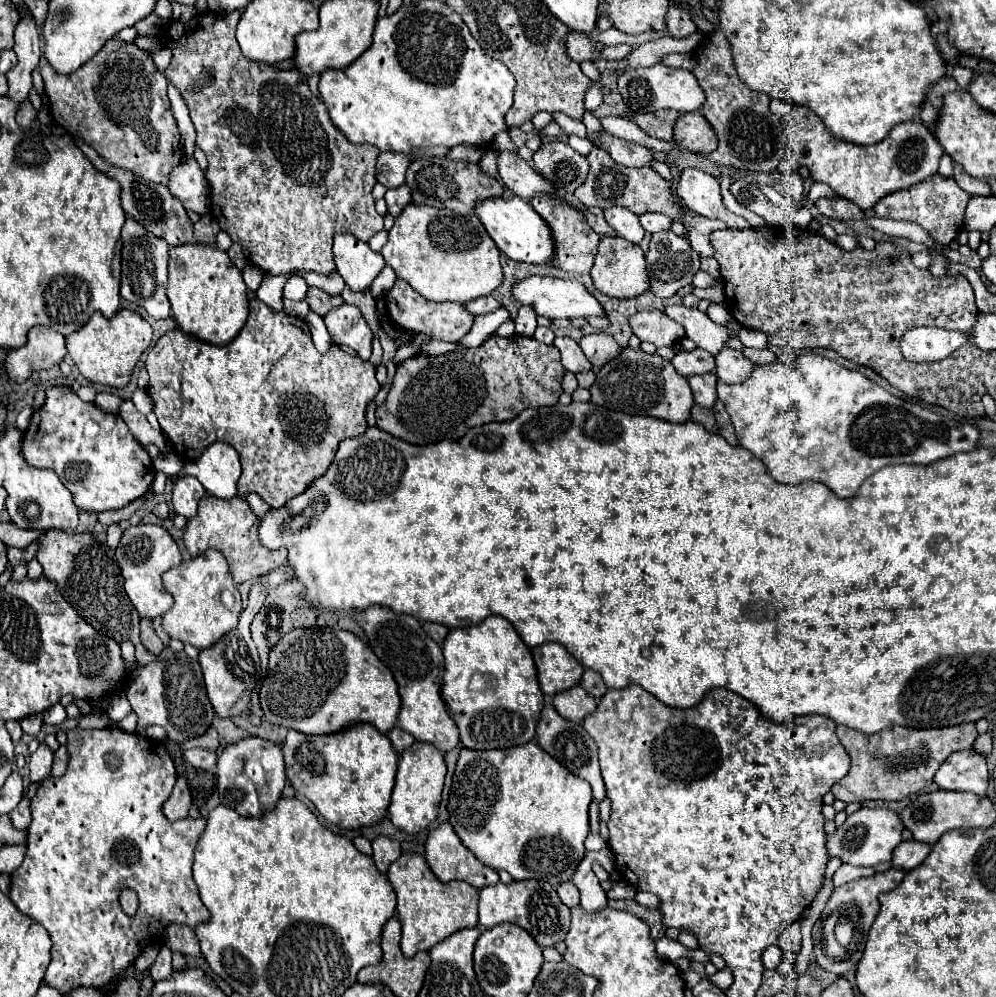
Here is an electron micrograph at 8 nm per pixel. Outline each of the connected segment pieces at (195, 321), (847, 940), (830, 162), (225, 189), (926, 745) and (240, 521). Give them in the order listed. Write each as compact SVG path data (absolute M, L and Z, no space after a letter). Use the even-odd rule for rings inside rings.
M181 244L169 250L169 286L167 296L171 302L173 318L185 334L209 344L229 344L243 328L249 306L247 286L229 256L205 244Z
M891 868L891 870L887 870L883 874L875 874L871 878L853 880L853 882L837 888L833 892L831 900L827 902L827 906L823 910L823 916L813 926L815 964L819 968L835 972L835 974L845 974L845 972L857 968L861 954L863 954L863 948L865 948L865 942L867 942L869 928L871 928L871 924L879 912L877 896L881 892L889 892L889 890L897 888L901 884L903 876L905 876L905 870ZM835 938L841 946L835 946Z
M805 108L805 144L801 144L799 140L797 162L809 168L815 182L829 184L837 194L845 196L849 202L857 204L863 210L873 208L875 202L879 202L883 196L913 186L935 174L943 154L937 138L921 122L897 124L891 130L889 138L873 146L857 146L837 140L829 134L831 132L823 126L821 118Z
M233 10L227 14L217 14L217 12L199 12L195 14L189 22L177 22L171 20L171 24L167 28L163 28L163 32L159 34L159 40L163 44L171 44L171 62L165 70L167 80L181 92L183 100L187 102L191 120L195 124L197 130L197 146L205 152L207 156L207 170L205 170L205 178L209 180L211 186L211 214L213 218L219 222L221 230L225 230L233 242L239 242L243 248L245 258L259 266L265 274L283 274L283 272L291 272L291 270L313 270L313 272L321 272L321 274L329 274L335 270L333 264L333 252L331 252L331 240L337 232L353 232L359 240L369 240L373 234L377 234L383 228L383 216L379 216L375 212L375 198L371 196L373 186L377 184L377 172L375 172L375 162L379 156L379 150L375 146L369 144L351 144L343 132L331 122L325 104L309 90L307 86L307 76L297 72L297 70L279 70L275 66L263 64L263 62L253 62L245 56L241 56L237 38L235 38L235 28L239 22L241 10Z
M957 724L937 730L915 730L893 726L883 732L865 734L847 726L837 726L837 736L851 758L851 768L839 780L831 792L843 802L865 802L865 800L905 800L919 793L933 782L935 772L949 754L957 750L969 750L977 738L975 724Z
M205 496L199 502L197 516L193 516L187 522L183 542L185 542L185 546L187 546L187 550L193 558L205 554L207 548L219 550L229 562L235 584L241 584L241 582L247 582L247 580L257 580L263 574L281 568L287 560L285 548L271 552L271 550L261 546L259 536L257 536L257 528L259 528L259 518L251 512L247 500L243 500L239 496L229 498L229 500L221 500L221 498L215 498L215 496Z

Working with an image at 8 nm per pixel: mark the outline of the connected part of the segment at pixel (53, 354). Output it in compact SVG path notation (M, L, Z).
M35 326L27 336L27 344L9 352L5 368L13 382L23 382L33 372L59 364L65 354L65 340L59 332L49 326Z

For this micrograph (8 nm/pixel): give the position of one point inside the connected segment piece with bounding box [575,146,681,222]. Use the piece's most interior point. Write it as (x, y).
(608, 184)

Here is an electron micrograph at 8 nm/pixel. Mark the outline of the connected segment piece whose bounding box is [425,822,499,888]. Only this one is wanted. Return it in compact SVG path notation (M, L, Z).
M449 822L445 824L439 824L425 840L425 858L427 858L427 864L429 868L433 870L433 874L441 880L441 882L451 882L451 880L465 880L469 882L471 886L475 888L483 888L483 886L489 886L489 884L497 884L499 882L499 874L495 870L491 870L489 866L481 864L473 852L463 846L463 842L459 840L459 836L455 834L453 826Z

